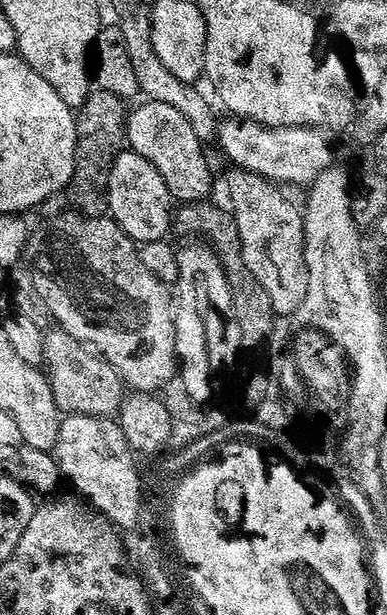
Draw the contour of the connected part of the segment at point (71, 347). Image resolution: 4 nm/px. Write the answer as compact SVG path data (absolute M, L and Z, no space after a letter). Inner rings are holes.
M53 326L44 333L43 371L49 380L55 406L63 414L87 414L88 416L116 417L121 401L127 395L121 375L88 344L79 338L71 338L67 330Z

